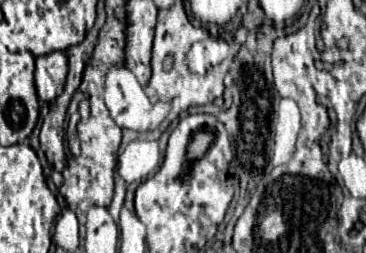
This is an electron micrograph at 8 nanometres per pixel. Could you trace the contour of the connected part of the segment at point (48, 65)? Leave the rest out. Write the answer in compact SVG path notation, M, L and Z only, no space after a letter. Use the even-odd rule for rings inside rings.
M54 51L38 57L34 73L38 97L44 101L56 99L64 89L66 75L68 75L68 59L64 51Z

